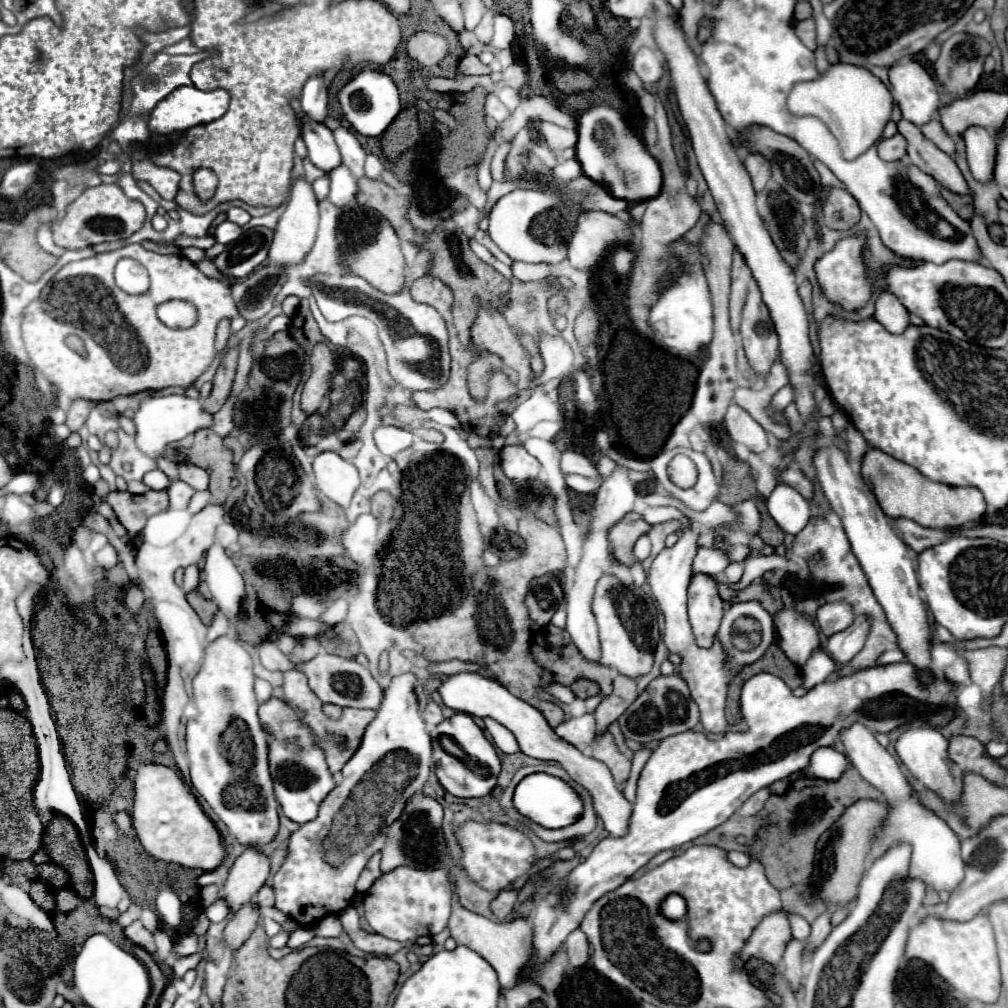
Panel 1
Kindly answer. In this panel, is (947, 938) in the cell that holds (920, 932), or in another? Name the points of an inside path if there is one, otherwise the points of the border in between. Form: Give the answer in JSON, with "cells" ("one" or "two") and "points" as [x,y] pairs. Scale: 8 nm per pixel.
{"cells":"one","points":[[933,936]]}

